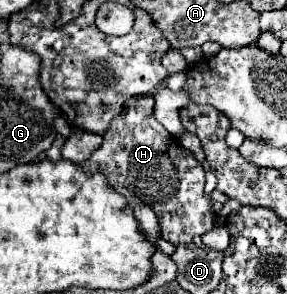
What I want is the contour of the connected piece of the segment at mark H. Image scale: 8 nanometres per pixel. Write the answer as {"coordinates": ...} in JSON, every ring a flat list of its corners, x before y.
{"coordinates":[[129,97,125,101,125,107,117,119,113,119,111,127,103,133,103,143,99,149,91,153,91,157,83,163,85,171,103,171,107,175,109,183,119,183,127,187,135,197,139,197,141,203,149,205,161,223,161,235,165,241,171,241,173,245,181,243,191,243,195,235,203,235,213,229,213,211,211,203,207,201,203,187,205,187,205,171,201,163,187,151,183,149,173,135,165,131,165,127,155,119,153,115,153,97]]}

